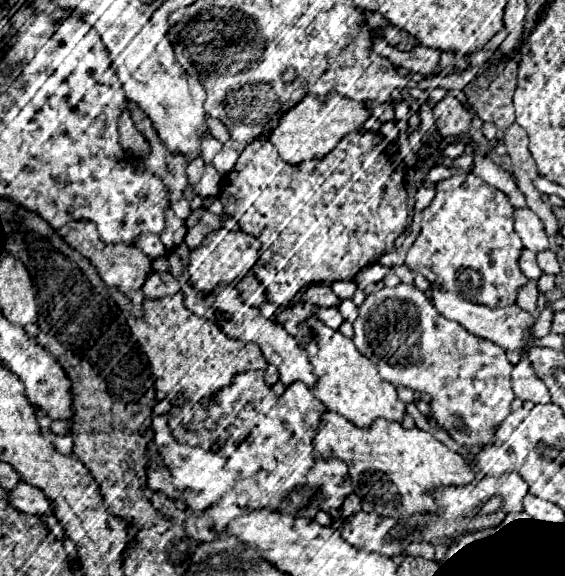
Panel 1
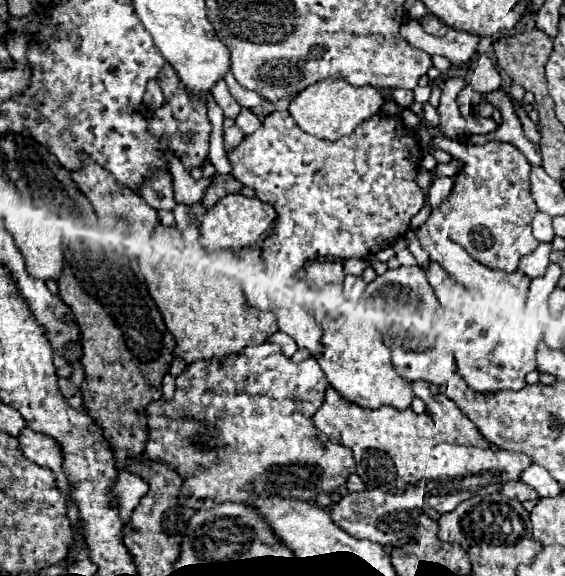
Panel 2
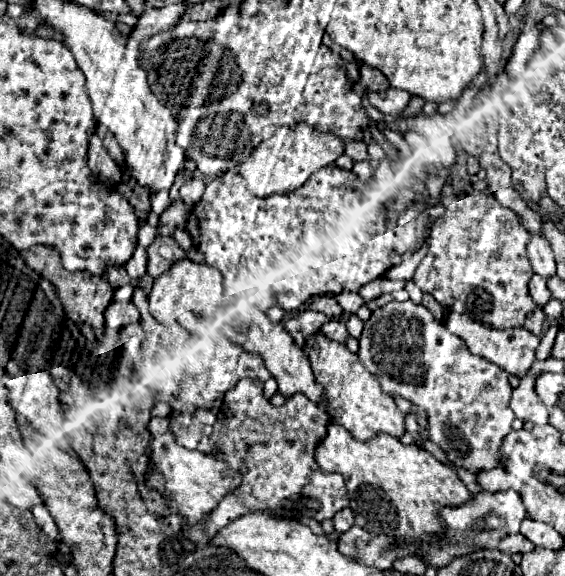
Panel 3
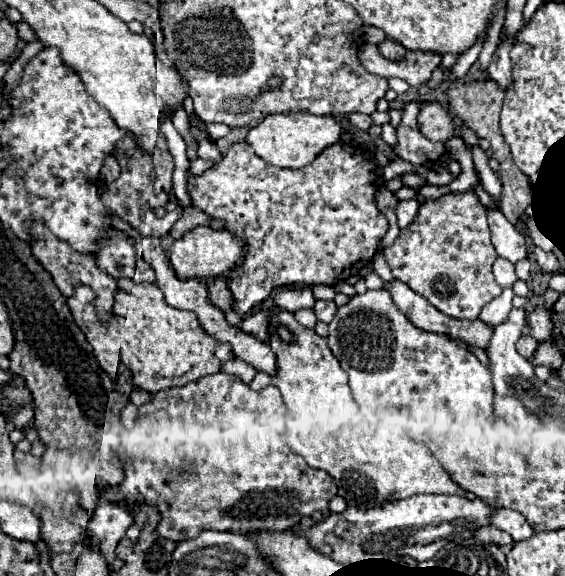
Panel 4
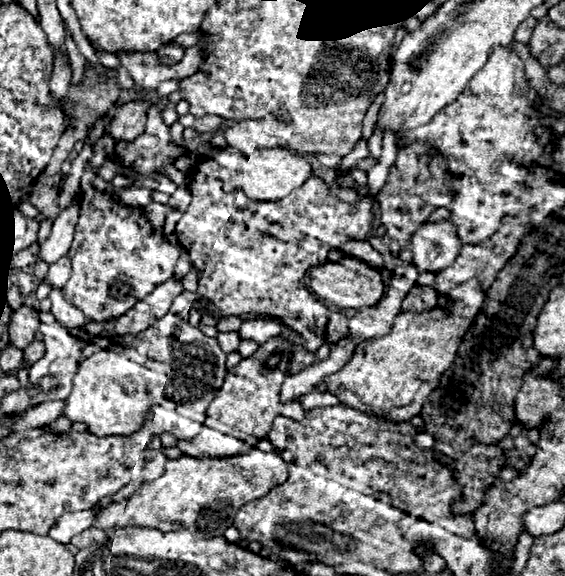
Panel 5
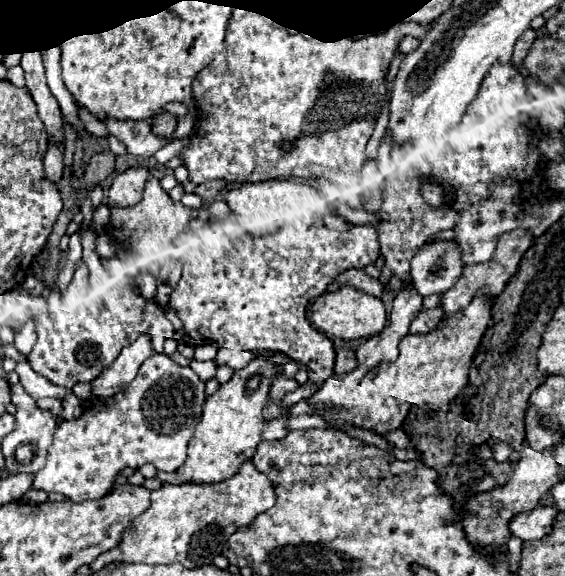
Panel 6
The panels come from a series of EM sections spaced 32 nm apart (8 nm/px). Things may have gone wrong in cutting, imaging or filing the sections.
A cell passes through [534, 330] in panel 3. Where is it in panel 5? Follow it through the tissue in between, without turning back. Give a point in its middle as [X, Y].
[68, 316]

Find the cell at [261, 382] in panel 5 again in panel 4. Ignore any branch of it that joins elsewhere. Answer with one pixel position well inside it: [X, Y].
[312, 382]

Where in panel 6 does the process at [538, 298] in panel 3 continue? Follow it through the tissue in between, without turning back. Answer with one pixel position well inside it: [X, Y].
[25, 338]

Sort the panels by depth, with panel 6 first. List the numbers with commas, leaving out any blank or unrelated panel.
6, 5, 4, 2, 1, 3

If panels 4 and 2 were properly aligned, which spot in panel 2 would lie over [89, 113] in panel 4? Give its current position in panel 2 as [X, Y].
[135, 40]

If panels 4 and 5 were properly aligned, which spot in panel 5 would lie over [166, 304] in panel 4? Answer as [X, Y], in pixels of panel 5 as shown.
[387, 337]

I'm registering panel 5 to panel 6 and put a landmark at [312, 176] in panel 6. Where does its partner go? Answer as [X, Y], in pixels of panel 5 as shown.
[305, 147]

